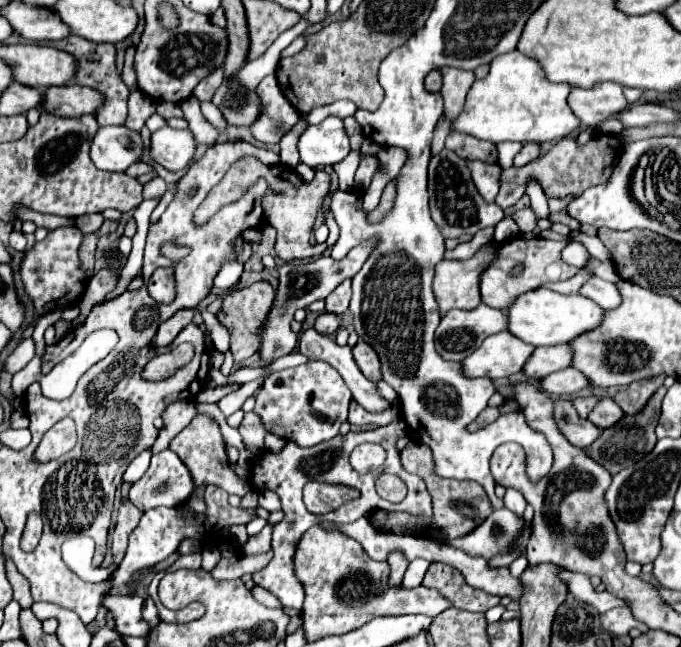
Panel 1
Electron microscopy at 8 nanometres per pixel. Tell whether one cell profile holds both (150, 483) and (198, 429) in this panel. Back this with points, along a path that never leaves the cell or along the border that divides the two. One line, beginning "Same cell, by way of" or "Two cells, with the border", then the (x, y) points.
Two cells, with the border (169, 448), (178, 457), (180, 457), (182, 463), (184, 463), (184, 465), (188, 467), (188, 471), (190, 471), (190, 475), (192, 476), (195, 489)

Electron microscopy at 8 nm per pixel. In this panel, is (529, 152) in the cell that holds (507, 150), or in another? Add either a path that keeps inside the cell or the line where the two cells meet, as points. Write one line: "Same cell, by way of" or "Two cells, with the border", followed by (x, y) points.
Two cells, with the border (514, 166), (514, 157), (516, 157), (516, 155), (520, 153), (522, 147), (524, 147), (524, 144)

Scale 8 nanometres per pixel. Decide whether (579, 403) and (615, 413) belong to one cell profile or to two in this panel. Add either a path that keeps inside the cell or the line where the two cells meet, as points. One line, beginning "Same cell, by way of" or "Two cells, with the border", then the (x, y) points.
Two cells, with the border (588, 418), (590, 411), (592, 411), (592, 409), (595, 407), (595, 404), (597, 403), (598, 397)

